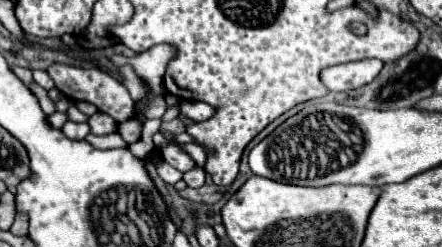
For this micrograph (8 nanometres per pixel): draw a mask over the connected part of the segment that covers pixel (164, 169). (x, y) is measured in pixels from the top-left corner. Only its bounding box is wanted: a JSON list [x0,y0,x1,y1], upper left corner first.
[158,161,182,185]

